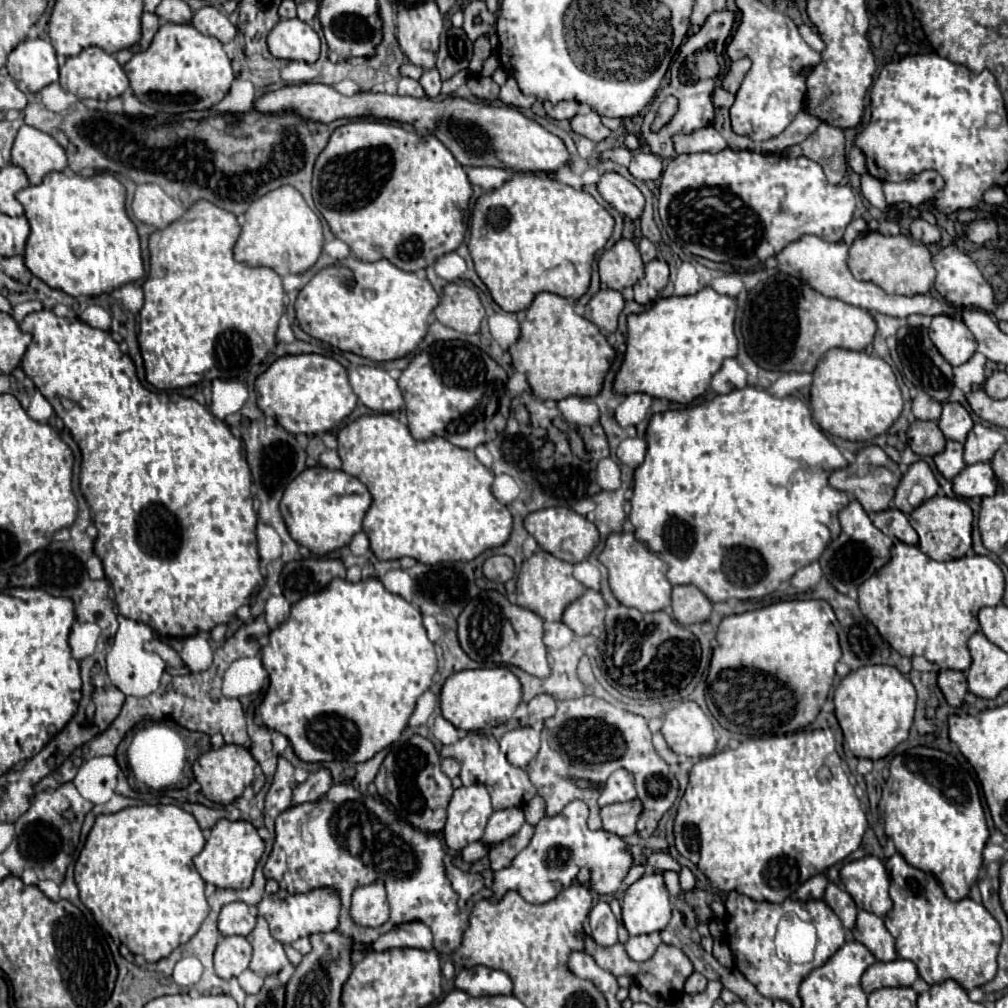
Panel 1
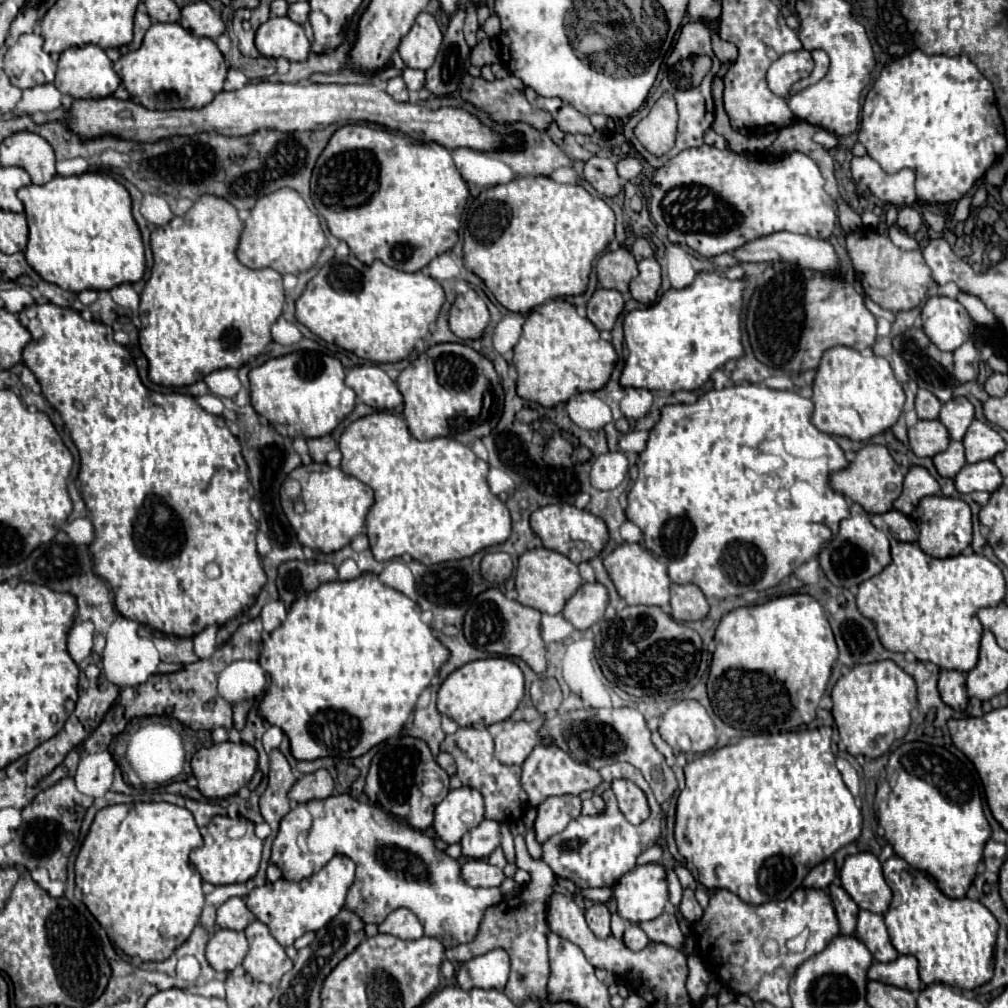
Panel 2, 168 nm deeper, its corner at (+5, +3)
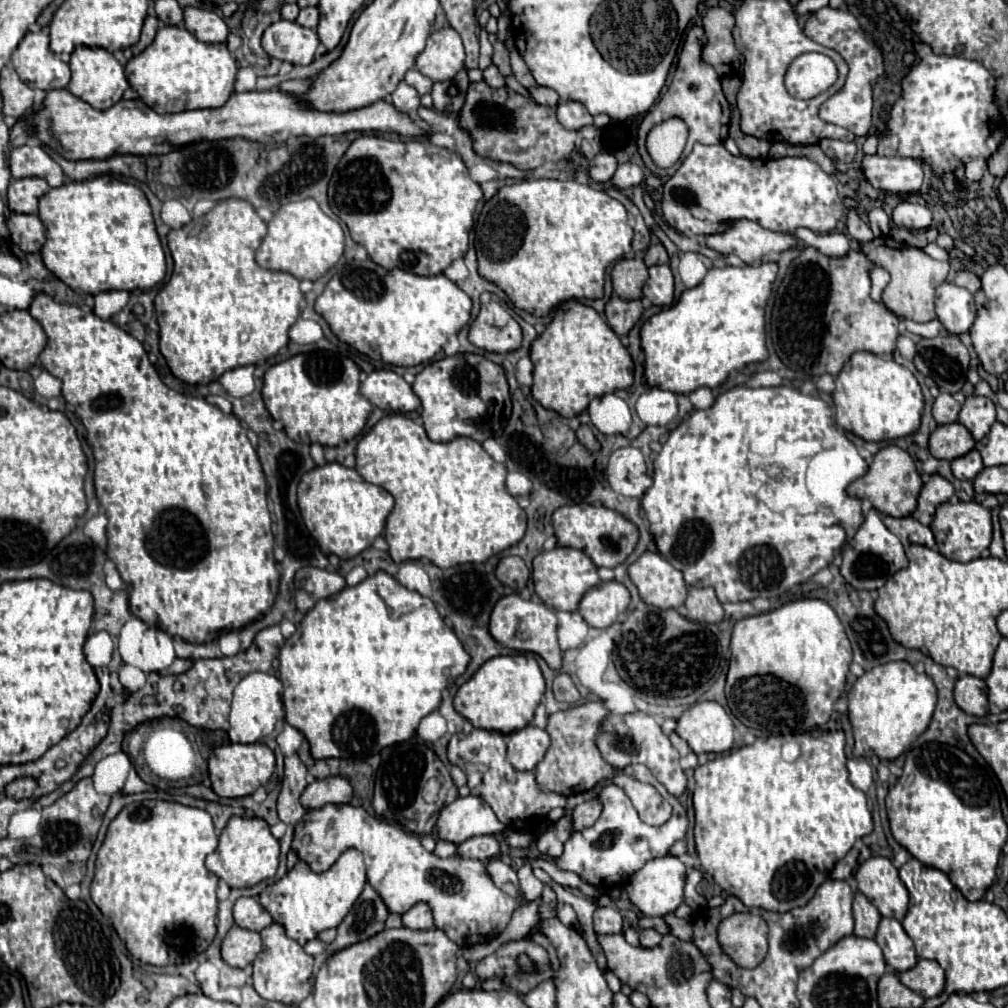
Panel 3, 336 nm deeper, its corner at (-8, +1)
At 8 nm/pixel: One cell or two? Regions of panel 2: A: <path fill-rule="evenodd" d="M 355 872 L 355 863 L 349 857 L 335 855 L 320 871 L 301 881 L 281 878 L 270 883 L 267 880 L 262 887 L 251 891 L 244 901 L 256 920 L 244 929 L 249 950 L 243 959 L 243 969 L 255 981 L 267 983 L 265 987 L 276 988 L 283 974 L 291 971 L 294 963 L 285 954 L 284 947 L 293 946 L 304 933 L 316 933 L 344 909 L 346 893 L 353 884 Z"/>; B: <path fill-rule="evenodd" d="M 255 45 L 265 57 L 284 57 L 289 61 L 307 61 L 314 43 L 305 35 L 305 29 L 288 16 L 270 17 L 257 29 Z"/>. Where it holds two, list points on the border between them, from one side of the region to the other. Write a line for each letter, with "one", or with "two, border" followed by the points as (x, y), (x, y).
A: two, border (256, 920), (260, 920), (283, 947)
B: one

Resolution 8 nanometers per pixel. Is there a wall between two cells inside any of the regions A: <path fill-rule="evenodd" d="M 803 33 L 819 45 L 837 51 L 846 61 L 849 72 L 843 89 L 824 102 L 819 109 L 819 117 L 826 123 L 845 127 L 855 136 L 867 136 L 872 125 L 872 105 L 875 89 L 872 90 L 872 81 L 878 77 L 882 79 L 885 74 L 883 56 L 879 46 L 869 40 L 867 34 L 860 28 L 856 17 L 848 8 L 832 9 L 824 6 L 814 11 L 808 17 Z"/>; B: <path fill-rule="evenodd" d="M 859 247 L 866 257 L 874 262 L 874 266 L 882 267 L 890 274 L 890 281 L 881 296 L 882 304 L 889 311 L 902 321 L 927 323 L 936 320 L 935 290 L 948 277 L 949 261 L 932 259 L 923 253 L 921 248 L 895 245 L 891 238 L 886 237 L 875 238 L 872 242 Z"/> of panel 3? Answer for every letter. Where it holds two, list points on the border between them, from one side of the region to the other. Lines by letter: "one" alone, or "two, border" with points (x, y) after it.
A: one
B: one

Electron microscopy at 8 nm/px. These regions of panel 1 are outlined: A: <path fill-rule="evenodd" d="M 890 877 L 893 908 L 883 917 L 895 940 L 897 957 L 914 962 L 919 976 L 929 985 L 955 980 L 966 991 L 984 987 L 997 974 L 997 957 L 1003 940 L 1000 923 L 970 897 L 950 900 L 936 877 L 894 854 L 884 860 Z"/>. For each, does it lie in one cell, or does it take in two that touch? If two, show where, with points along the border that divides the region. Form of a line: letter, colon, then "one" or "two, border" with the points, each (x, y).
A: one

